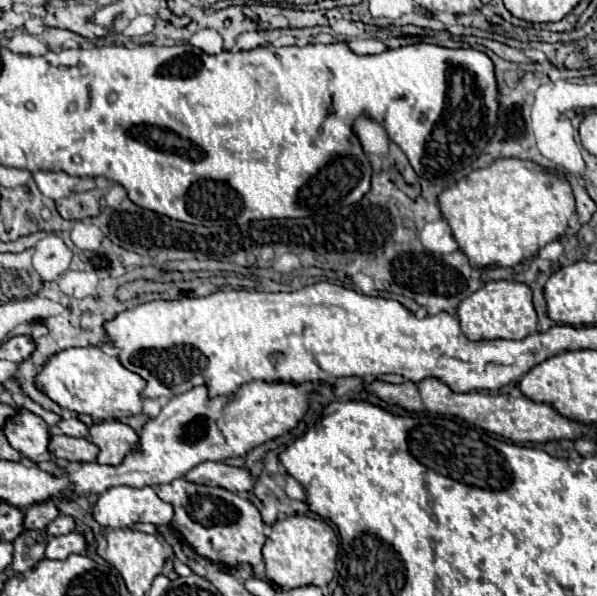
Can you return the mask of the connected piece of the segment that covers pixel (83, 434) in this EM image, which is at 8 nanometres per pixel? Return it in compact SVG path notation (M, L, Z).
M67 416L67 418L63 418L57 426L61 428L63 434L73 436L73 438L87 438L87 436L89 436L87 426L85 426L81 420L77 420L75 416Z

